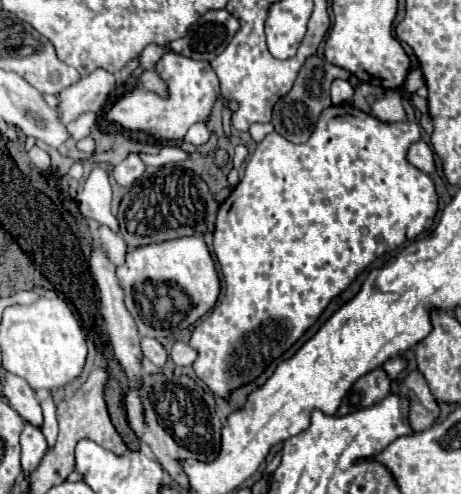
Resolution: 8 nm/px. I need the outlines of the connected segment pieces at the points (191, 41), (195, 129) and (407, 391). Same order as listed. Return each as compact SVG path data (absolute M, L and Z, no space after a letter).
M208 10L200 16L182 38L170 42L170 48L178 54L194 60L212 60L226 50L232 36L238 32L238 20L226 10Z
M194 124L188 134L184 136L184 142L190 142L194 146L202 146L208 140L208 126L206 124Z
M418 370L410 372L400 382L394 380L392 382L392 392L394 394L398 392L398 394L408 398L408 402L410 402L408 422L410 422L410 428L416 430L416 432L430 428L436 422L436 418L440 416L438 400L432 396L424 376Z

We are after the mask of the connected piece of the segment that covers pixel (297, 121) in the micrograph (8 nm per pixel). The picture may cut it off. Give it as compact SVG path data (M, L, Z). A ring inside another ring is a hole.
M312 56L308 58L308 62L302 66L292 90L278 100L278 104L274 106L274 112L272 112L272 124L274 124L274 130L284 136L286 140L294 142L294 144L302 144L310 138L310 134L314 132L316 128L316 122L322 114L322 110L326 110L328 106L332 106L332 100L330 100L330 84L334 78L348 78L348 72L344 68L338 68L318 56Z

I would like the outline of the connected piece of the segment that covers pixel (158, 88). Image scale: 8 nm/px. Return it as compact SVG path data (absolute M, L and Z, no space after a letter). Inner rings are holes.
M144 70L144 72L138 76L138 82L140 82L146 90L152 90L152 92L156 92L156 94L166 94L164 82L162 82L162 80L158 78L158 74L152 72L152 70Z

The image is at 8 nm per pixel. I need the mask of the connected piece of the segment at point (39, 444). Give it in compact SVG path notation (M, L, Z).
M24 422L20 444L22 444L22 470L30 472L40 462L40 458L44 456L46 448L48 448L42 428L34 426L30 422Z

